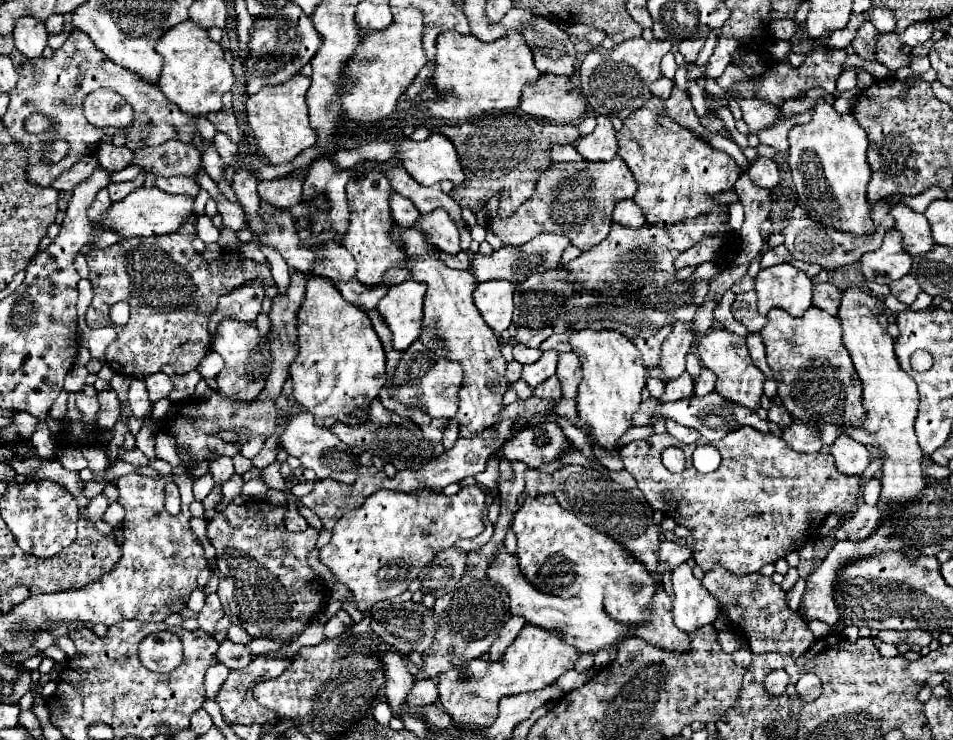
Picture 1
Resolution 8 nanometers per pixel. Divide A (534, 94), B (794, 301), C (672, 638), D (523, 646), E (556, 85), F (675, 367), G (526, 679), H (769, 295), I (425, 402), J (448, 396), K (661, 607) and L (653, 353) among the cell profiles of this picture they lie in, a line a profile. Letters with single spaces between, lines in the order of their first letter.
A E
B H
C K
D G
F
I J
L

